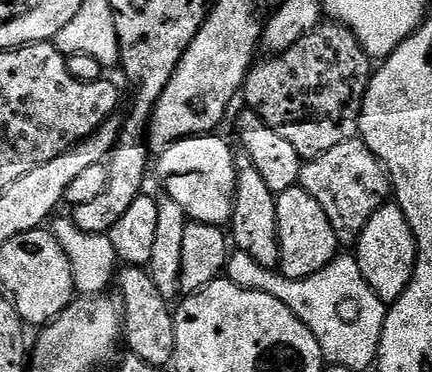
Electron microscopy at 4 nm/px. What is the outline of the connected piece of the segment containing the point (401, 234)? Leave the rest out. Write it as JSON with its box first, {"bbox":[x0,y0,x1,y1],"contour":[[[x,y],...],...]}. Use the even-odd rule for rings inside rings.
{"bbox":[356,202,414,302],"contour":[[[387,202],[370,215],[370,219],[362,225],[362,231],[356,237],[356,259],[360,266],[360,274],[368,282],[370,289],[384,302],[398,299],[414,272],[414,235],[410,223],[398,209],[397,203]]]}

